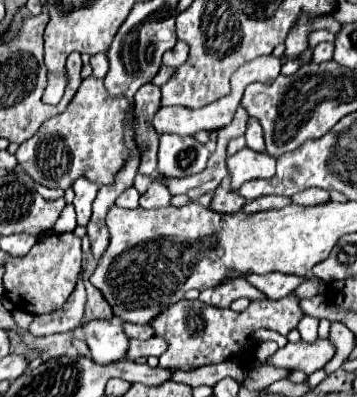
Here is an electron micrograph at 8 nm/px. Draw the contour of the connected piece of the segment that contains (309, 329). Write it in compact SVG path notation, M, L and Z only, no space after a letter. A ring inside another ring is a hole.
M305 315L299 323L299 333L301 333L301 339L303 341L309 341L313 343L317 339L317 327L319 327L319 321L315 317L309 317Z

